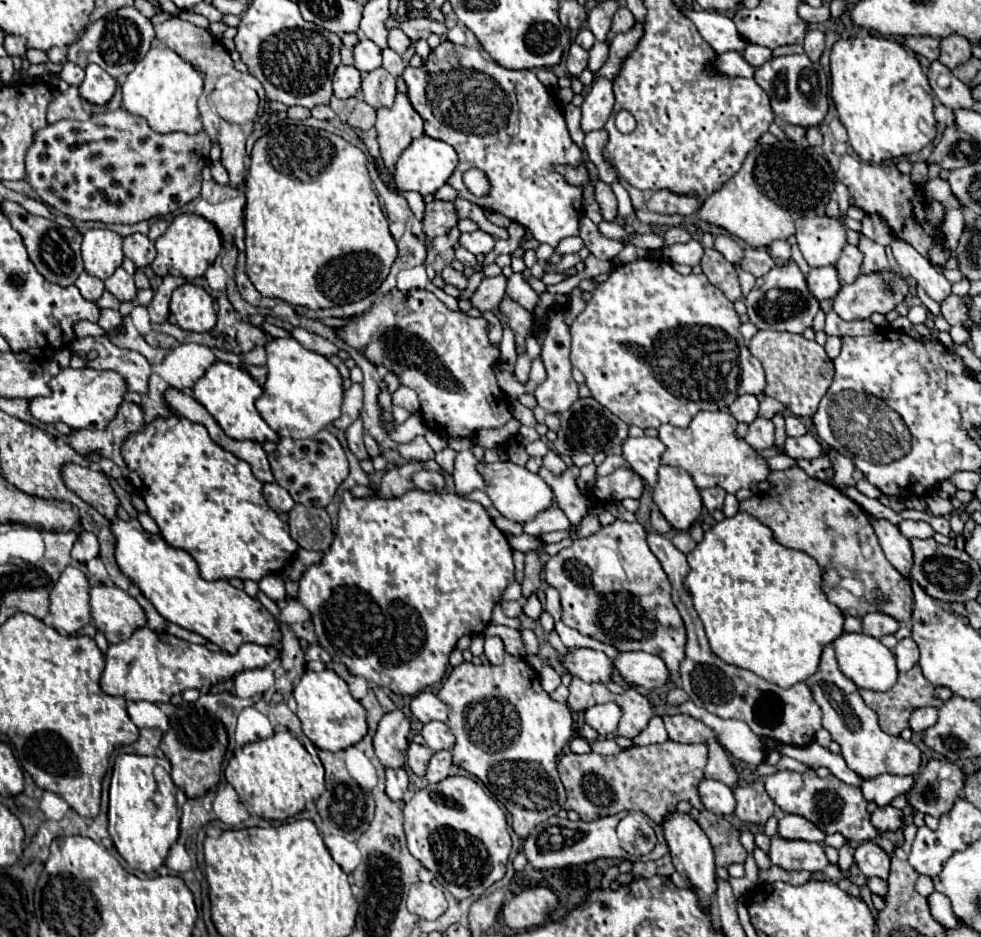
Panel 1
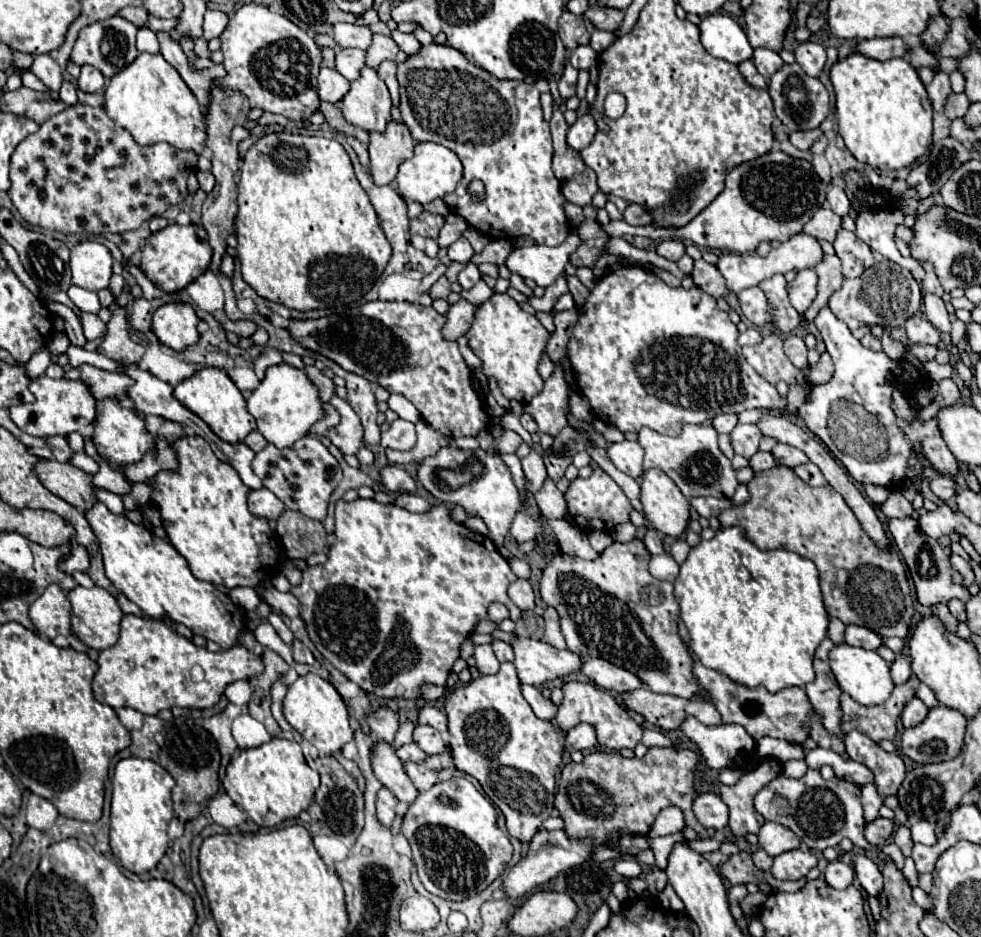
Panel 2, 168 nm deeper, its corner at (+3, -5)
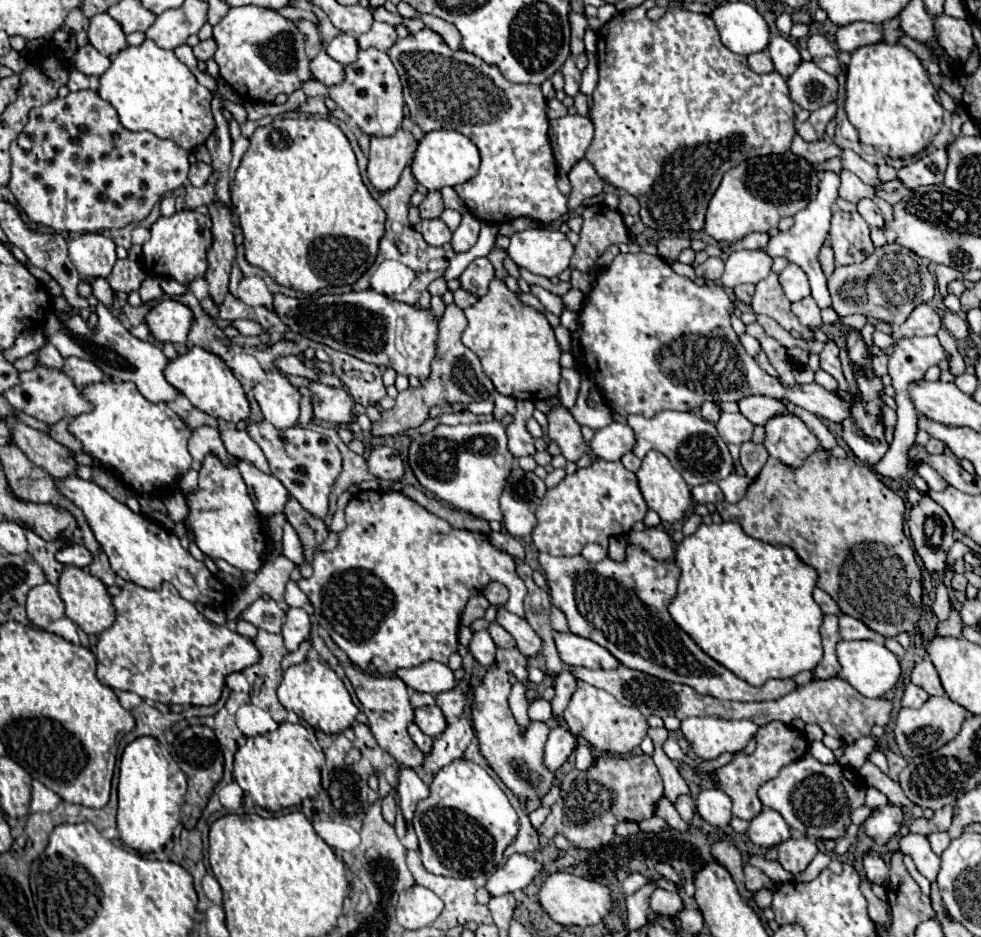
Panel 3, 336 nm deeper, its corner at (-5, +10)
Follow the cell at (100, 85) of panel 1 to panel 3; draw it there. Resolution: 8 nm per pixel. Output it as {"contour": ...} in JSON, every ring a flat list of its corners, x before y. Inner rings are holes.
{"contour":[[91,44,83,46,83,48,77,48,77,52,73,54,71,58,73,66,83,72,83,74,95,74,95,76,101,76,109,66,111,66,111,60,103,54,99,54]]}

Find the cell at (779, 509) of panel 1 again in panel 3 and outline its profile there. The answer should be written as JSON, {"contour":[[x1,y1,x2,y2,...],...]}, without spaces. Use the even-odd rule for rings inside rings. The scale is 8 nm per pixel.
{"contour":[[815,450,801,468,789,468,775,458,769,458,759,476,747,488,745,498,737,504,719,502,717,512,727,522,741,524,743,532,775,546,789,546,799,560,817,572,817,586,825,590,841,608,843,614,863,620,867,628,889,638,901,632,913,632,921,616,921,570,915,562,915,550,903,534,905,502,867,464,857,464,853,458,833,458,827,450]]}

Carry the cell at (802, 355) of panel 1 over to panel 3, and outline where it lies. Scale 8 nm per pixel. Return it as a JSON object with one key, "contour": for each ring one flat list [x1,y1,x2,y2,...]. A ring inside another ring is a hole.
{"contour":[[741,334,741,336,739,336,739,342,741,342,743,348,747,350,747,354,751,354,751,356,757,356,759,350,761,350,759,342,757,342,753,336,749,336,749,334]]}

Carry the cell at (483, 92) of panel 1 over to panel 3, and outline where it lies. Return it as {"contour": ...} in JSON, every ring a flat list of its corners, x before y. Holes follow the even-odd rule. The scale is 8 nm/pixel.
{"contour":[[423,28,419,32,409,32,407,38,399,38,389,50,391,62,395,64,401,82,405,104,411,112,411,120,423,130,457,130,469,136,479,152,481,152,481,168,479,174,471,180,455,186,455,192,465,202,467,210,479,218,481,222,499,224,509,222,521,216,533,218,541,224,557,220,559,216,567,214,567,198,559,192,555,174,557,166,553,160,553,150,549,144,549,120,545,116,545,98,539,86,533,84,515,84,503,78,499,68,485,64,481,58,465,52,465,50,451,50,445,40,429,30]]}

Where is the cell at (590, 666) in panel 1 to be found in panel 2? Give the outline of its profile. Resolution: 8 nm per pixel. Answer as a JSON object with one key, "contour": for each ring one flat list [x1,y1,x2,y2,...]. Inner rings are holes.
{"contour":[[517,637,513,643,515,651,515,669,521,683,541,685,545,681,555,681,557,677,567,677,569,673,579,671,583,665,583,657,573,651,559,651,549,643]]}

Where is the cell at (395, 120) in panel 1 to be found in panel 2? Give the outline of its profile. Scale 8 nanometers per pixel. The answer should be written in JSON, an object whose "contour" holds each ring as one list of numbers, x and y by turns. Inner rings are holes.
{"contour":[[389,121,383,133,373,131,369,143,373,181,377,185,389,185,397,175,399,163,411,159,413,147,415,139,411,137,407,125,401,121]]}

